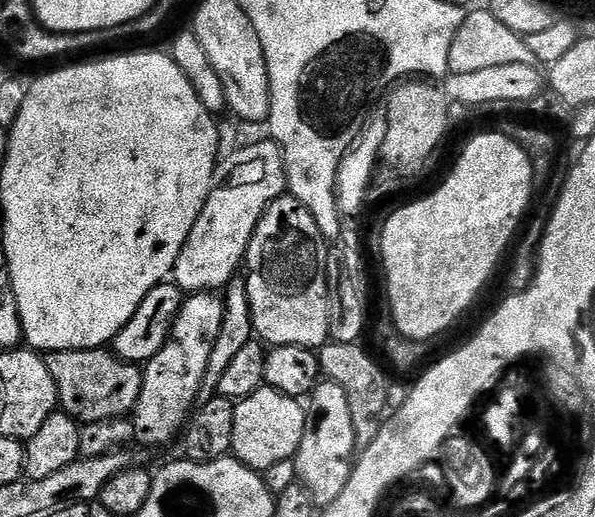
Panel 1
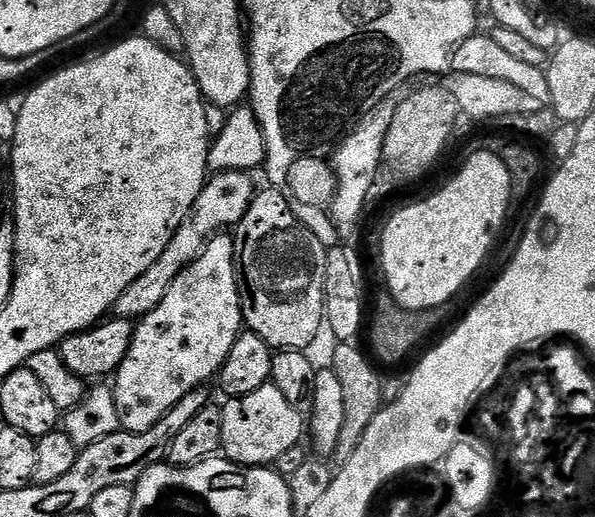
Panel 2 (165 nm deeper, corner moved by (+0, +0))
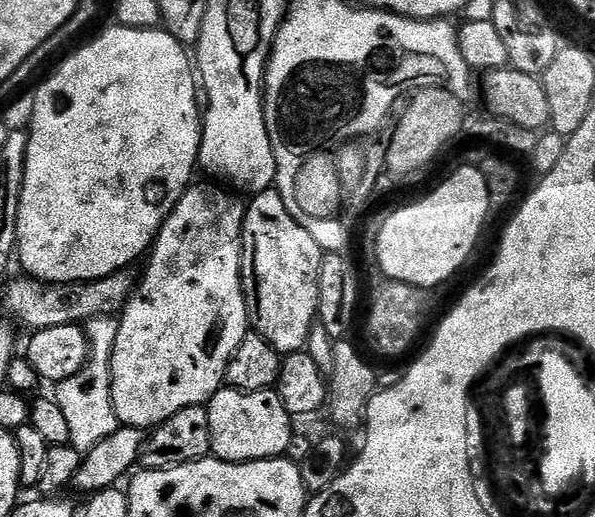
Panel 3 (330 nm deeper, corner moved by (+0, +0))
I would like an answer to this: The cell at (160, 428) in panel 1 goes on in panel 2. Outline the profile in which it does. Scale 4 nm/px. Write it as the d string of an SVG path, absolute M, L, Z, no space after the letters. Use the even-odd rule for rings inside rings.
M217 234L204 251L174 278L166 298L135 325L130 350L114 374L118 418L125 432L145 432L190 390L207 385L240 337L244 315L236 281L236 245L228 234Z

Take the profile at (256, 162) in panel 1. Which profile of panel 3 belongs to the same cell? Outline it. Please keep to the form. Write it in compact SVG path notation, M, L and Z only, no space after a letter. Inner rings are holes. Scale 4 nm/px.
M125 270L101 280L79 280L73 284L45 284L24 274L21 280L13 279L7 285L4 308L17 325L25 324L32 332L46 330L50 326L83 325L87 321L97 320L99 316L115 317L123 313L124 305L131 300L138 287L137 277L132 277L132 274Z

